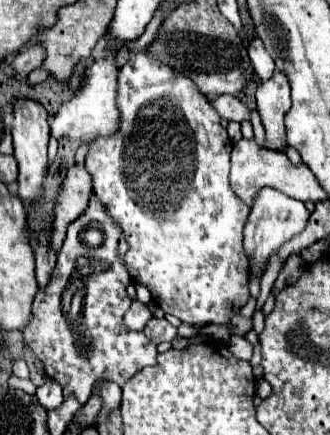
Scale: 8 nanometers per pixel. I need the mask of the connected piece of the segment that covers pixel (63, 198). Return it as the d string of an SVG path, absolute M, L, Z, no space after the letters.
M79 164L71 166L57 192L51 237L53 238L51 248L55 252L58 252L63 244L69 222L77 220L87 210L91 194L93 194L93 182L91 182L87 168L79 166Z

